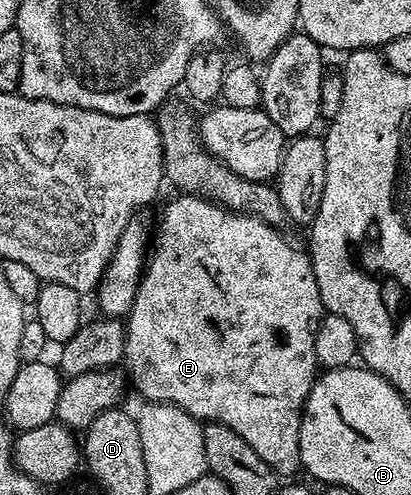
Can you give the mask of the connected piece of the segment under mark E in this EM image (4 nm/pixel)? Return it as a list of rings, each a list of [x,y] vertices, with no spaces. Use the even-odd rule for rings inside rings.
[[[186,194],[176,195],[176,200],[171,200],[163,208],[163,213],[159,216],[159,224],[157,220],[157,227],[153,232],[153,247],[149,252],[149,259],[145,265],[145,271],[139,289],[137,290],[137,298],[133,302],[131,312],[125,317],[125,327],[127,330],[127,337],[125,338],[125,354],[123,360],[126,375],[135,383],[135,388],[144,397],[147,402],[154,402],[156,404],[175,404],[178,408],[184,408],[190,416],[195,417],[200,422],[210,422],[212,424],[224,424],[229,426],[229,430],[233,430],[241,438],[245,438],[245,442],[249,442],[249,446],[253,446],[253,450],[257,454],[257,458],[264,460],[267,465],[280,477],[291,476],[296,471],[300,471],[301,465],[299,462],[299,424],[303,420],[303,403],[309,398],[311,387],[314,386],[317,379],[317,365],[315,363],[315,329],[317,327],[317,318],[324,315],[325,309],[321,302],[321,294],[317,290],[317,278],[313,274],[313,266],[311,265],[311,257],[306,251],[303,252],[299,248],[294,248],[289,241],[282,235],[284,234],[280,229],[269,226],[265,222],[261,222],[256,216],[249,216],[246,212],[232,212],[230,208],[222,208],[220,204],[215,204],[212,200],[203,200],[200,196],[188,196]]]

